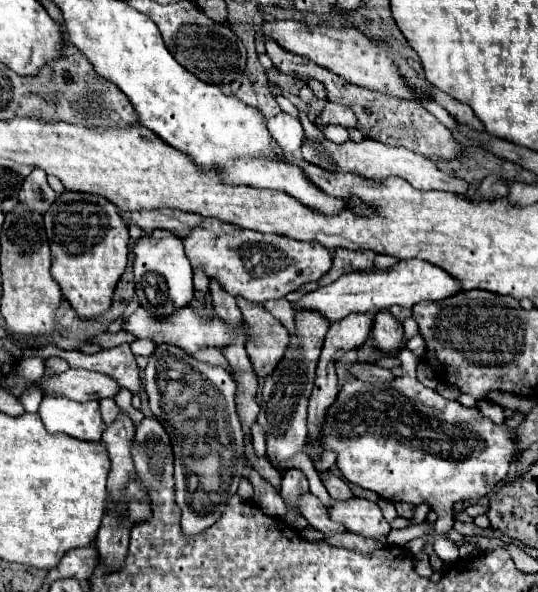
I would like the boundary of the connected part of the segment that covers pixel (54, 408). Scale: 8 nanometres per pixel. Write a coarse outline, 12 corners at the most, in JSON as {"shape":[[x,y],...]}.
{"shape":[[42,398],[48,432],[100,440],[99,401]]}

